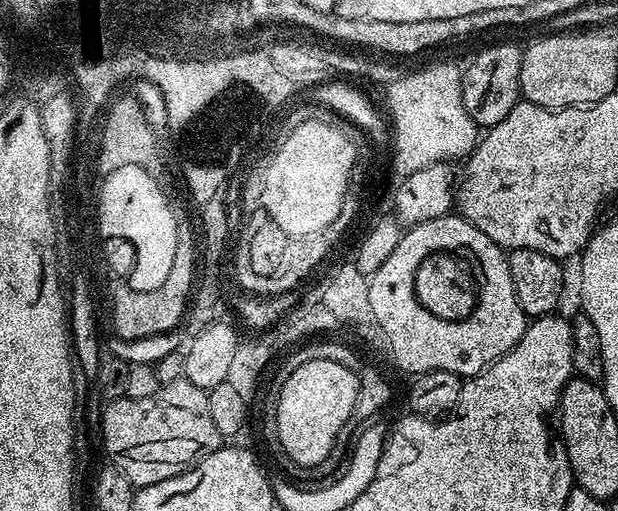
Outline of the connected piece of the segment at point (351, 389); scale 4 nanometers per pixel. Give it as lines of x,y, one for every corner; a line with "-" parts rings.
312,360
302,364
290,373
289,378
280,387
280,394
276,406
276,418
278,424
278,437
282,442
282,448
294,462
302,467
316,466
330,456
334,448
334,440
338,440
338,432
342,432
344,424
350,420
354,412
356,398
362,389
361,379
356,379
357,371
332,360

